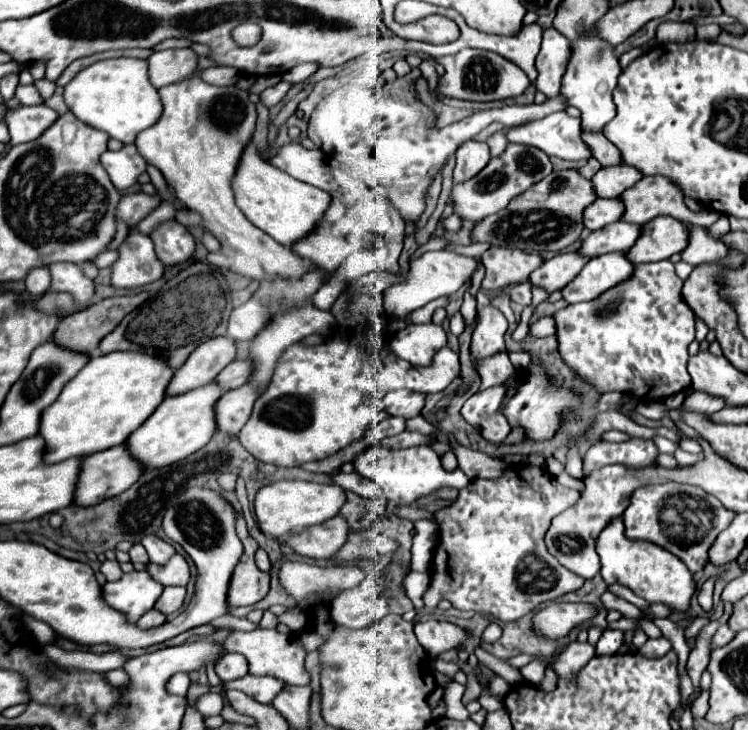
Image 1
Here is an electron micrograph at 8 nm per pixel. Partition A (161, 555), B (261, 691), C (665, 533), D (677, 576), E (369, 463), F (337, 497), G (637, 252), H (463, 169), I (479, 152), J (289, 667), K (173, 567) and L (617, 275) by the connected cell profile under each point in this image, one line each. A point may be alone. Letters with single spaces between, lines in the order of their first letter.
A
B
C
D
E
F
G
H I
J
K
L

